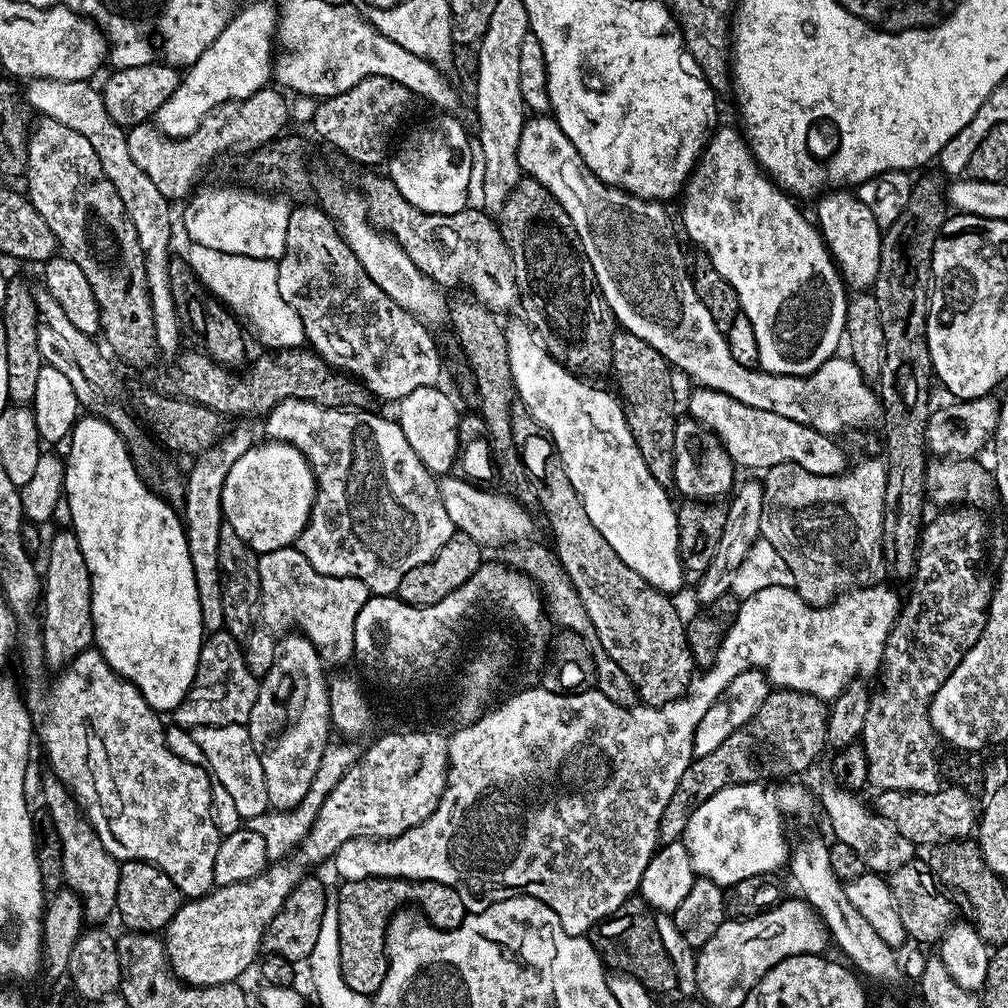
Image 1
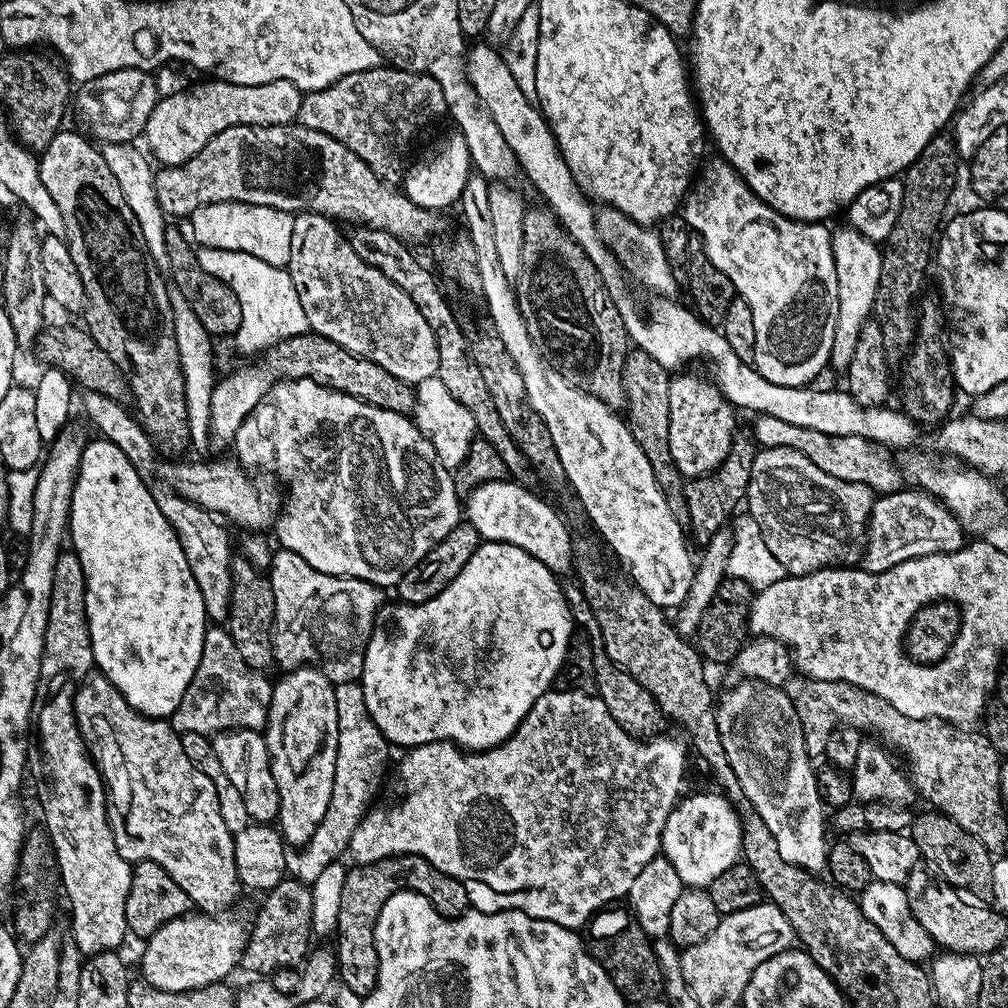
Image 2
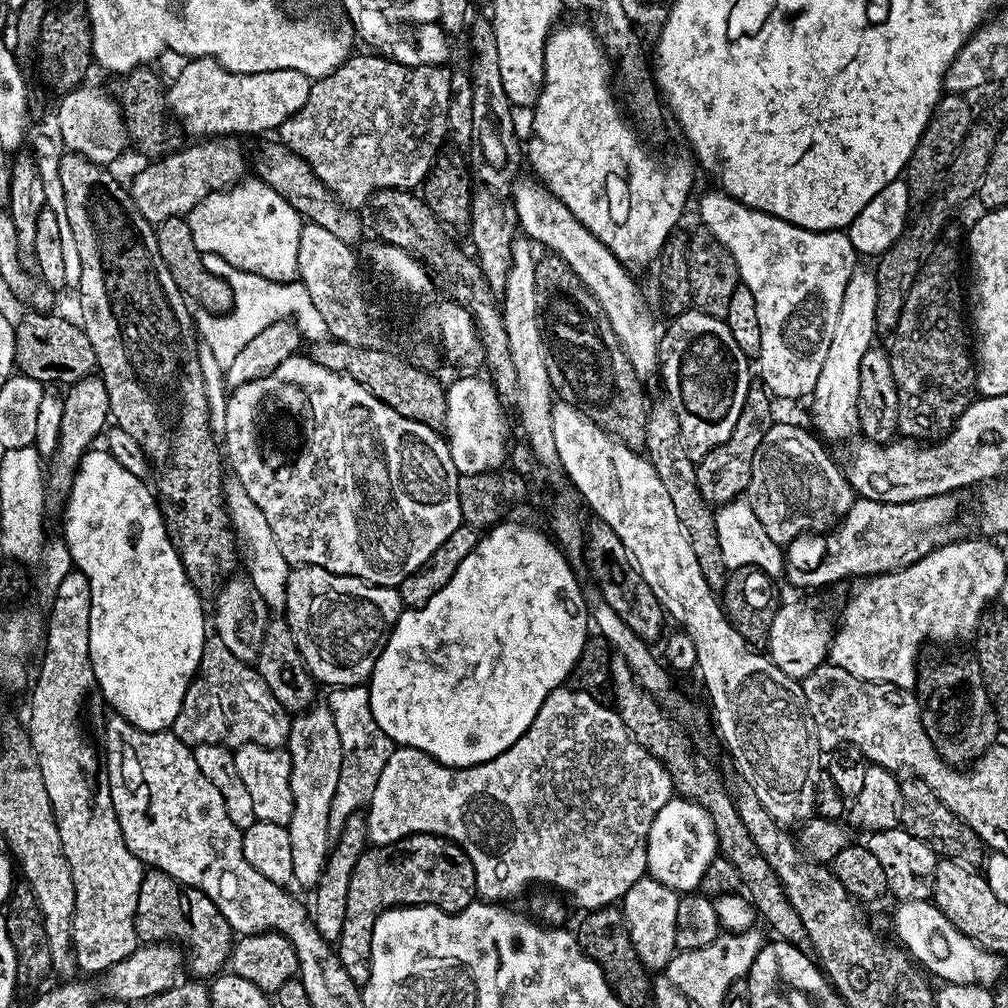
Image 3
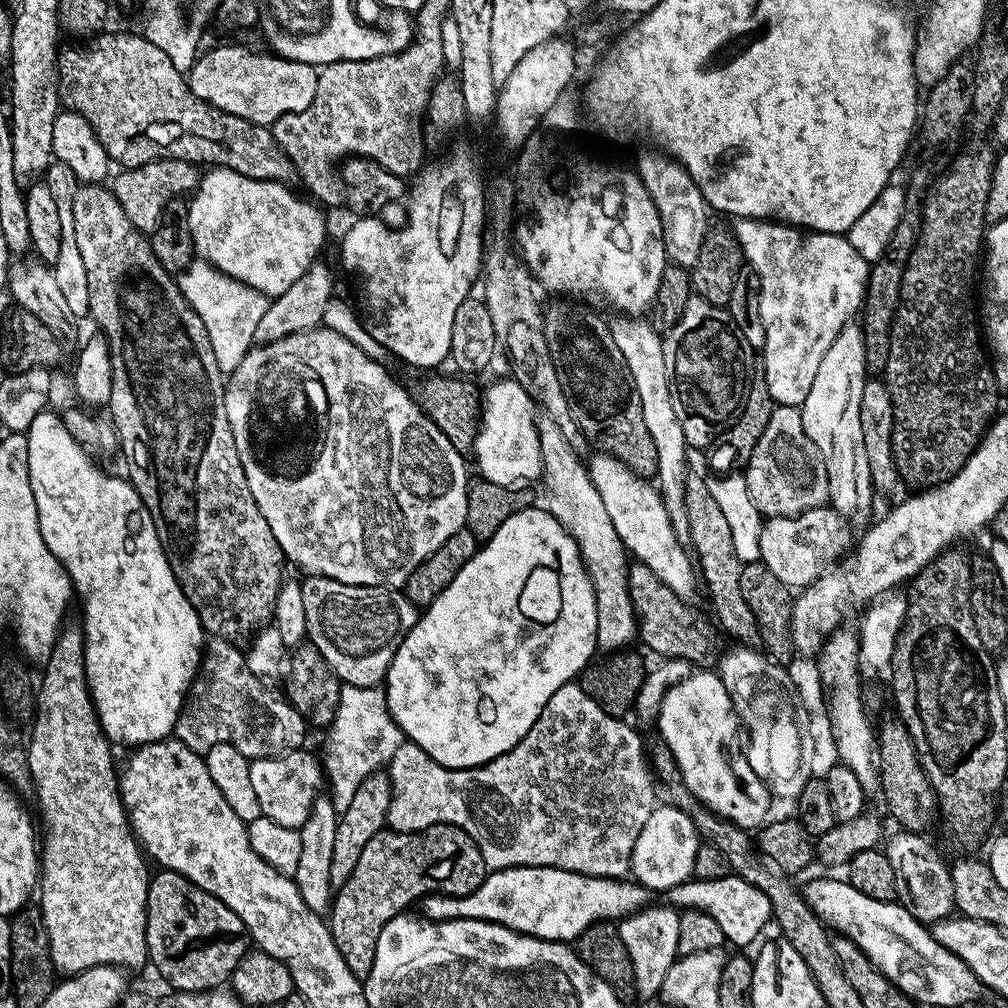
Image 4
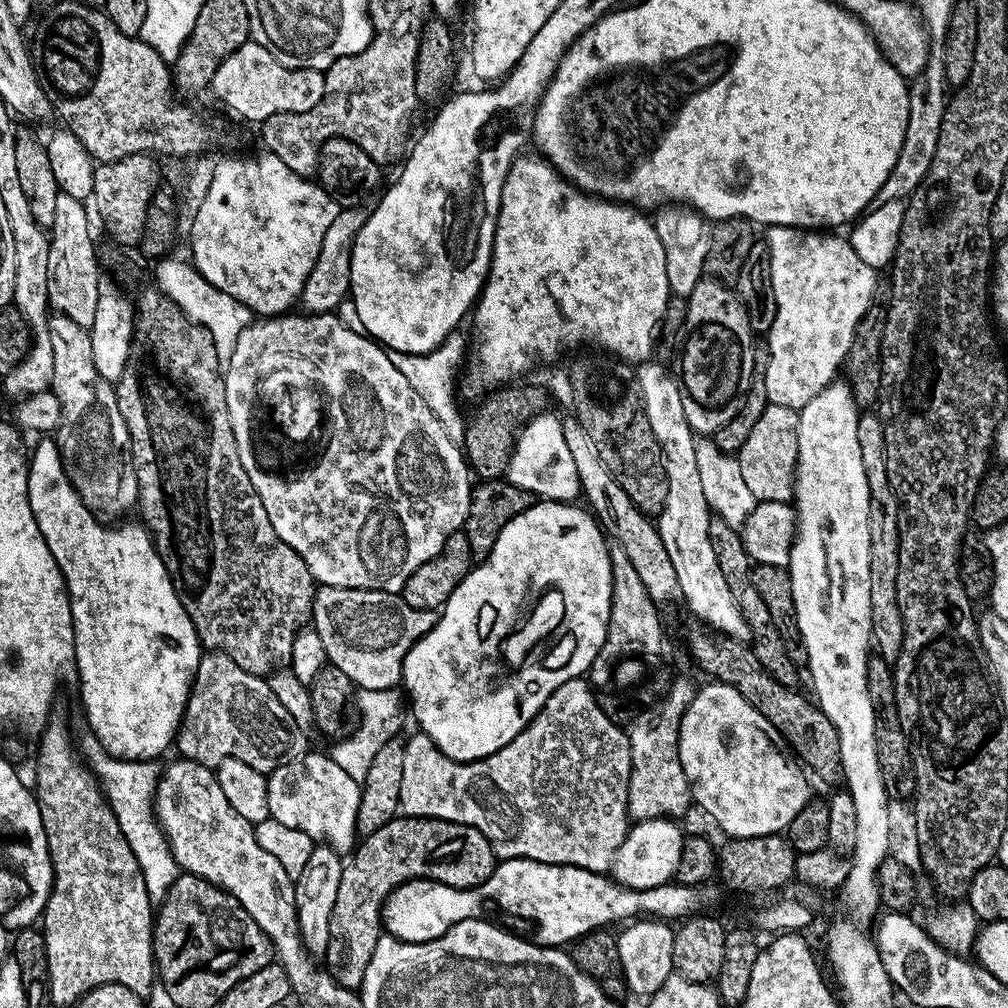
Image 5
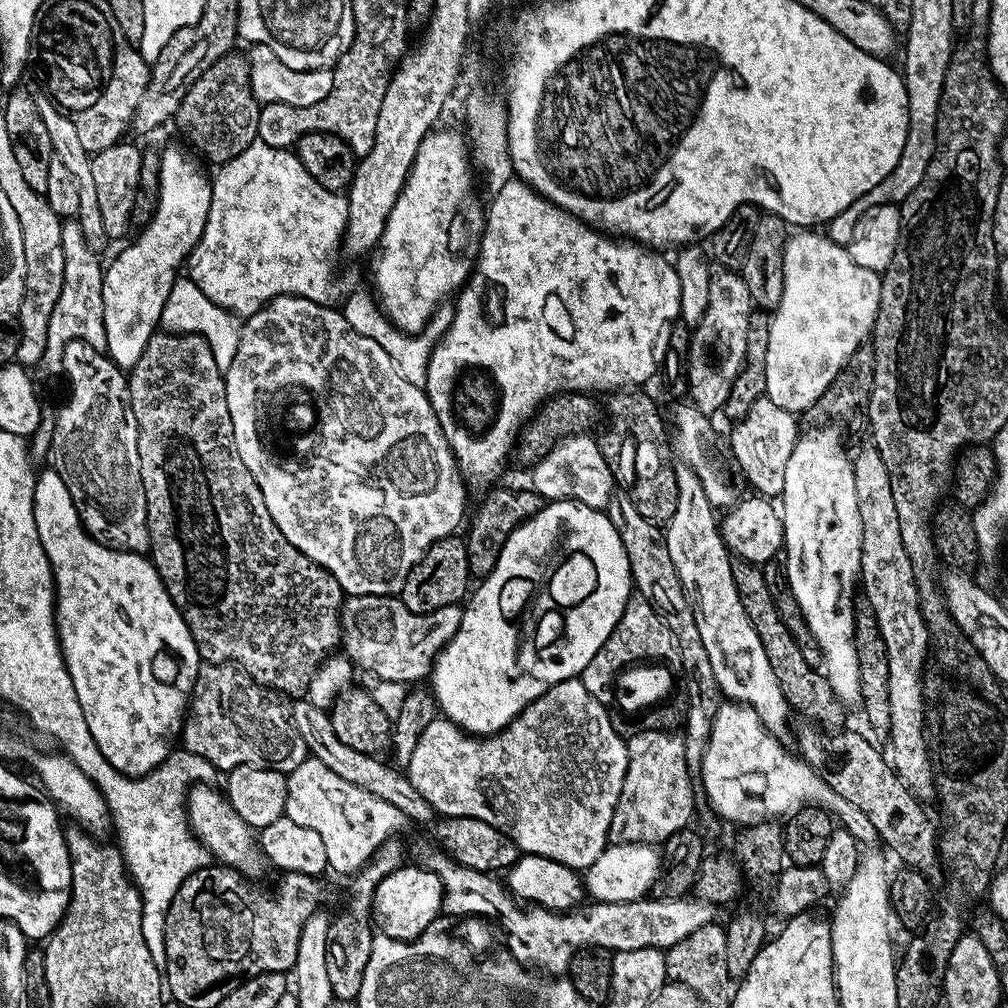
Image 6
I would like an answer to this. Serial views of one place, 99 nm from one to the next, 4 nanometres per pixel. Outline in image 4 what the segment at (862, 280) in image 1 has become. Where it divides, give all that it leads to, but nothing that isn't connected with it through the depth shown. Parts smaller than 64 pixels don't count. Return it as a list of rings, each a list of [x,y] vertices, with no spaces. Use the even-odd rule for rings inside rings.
[[[850,322],[834,338],[822,362],[818,362],[818,374],[810,382],[810,394],[806,394],[799,407],[802,426],[824,459],[831,507],[849,522],[862,519],[871,510],[874,495],[870,462],[866,462],[866,446],[862,446],[862,418],[858,418],[862,386],[868,375],[863,327]]]

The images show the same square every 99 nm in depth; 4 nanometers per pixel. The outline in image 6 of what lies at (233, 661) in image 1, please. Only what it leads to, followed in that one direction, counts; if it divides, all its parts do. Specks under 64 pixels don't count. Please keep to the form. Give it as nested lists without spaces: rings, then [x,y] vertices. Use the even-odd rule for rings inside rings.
[[[201,663],[182,729],[182,744],[187,751],[206,758],[218,770],[229,770],[243,764],[254,764],[257,768],[273,768],[275,772],[293,772],[301,762],[309,759],[306,742],[292,721],[291,711],[285,701],[270,688],[255,684],[235,664]]]

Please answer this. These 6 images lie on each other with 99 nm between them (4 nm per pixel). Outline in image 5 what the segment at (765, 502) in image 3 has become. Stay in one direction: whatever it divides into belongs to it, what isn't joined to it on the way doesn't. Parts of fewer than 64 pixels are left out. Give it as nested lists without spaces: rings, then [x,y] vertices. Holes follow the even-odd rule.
[[[768,403],[766,410],[762,410],[762,418],[754,422],[750,438],[746,438],[740,448],[738,459],[743,481],[756,502],[788,502],[793,499],[799,421],[800,414],[797,409]]]

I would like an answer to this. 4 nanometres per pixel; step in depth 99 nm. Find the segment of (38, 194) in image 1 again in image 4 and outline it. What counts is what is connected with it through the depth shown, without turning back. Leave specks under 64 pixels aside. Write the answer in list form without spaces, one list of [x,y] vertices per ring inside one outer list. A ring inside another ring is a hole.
[[[86,184],[76,189],[76,197],[73,204],[74,214],[74,237],[78,244],[79,253],[82,254],[83,265],[86,266],[87,285],[89,287],[89,313],[91,318],[96,319],[96,324],[101,333],[107,337],[108,349],[110,350],[110,358],[112,359],[112,389],[110,390],[110,398],[108,399],[106,408],[110,413],[110,420],[115,425],[116,432],[119,436],[119,447],[124,452],[124,456],[128,459],[128,472],[126,471],[127,479],[134,486],[134,490],[142,498],[142,502],[146,506],[146,510],[150,510],[150,518],[154,518],[154,530],[158,530],[158,538],[162,542],[162,550],[166,554],[166,558],[170,560],[170,570],[174,570],[174,578],[178,582],[178,586],[182,586],[182,594],[186,594],[186,598],[190,602],[190,606],[194,606],[194,610],[198,614],[201,626],[204,627],[205,633],[212,638],[224,637],[233,642],[239,641],[239,636],[245,638],[251,637],[253,634],[260,631],[273,619],[273,608],[276,602],[276,596],[279,594],[281,586],[282,574],[280,574],[280,567],[286,564],[286,557],[284,551],[278,546],[278,542],[274,538],[274,534],[270,530],[270,526],[266,522],[266,518],[262,518],[262,510],[258,510],[258,502],[254,502],[254,494],[250,494],[250,486],[246,482],[246,474],[242,470],[242,462],[238,458],[238,446],[234,446],[234,434],[230,430],[230,422],[226,418],[226,406],[224,405],[224,389],[226,387],[225,373],[220,373],[220,364],[216,361],[216,352],[218,356],[218,348],[211,340],[210,330],[202,322],[202,318],[198,318],[198,314],[188,302],[187,295],[180,291],[180,285],[174,279],[173,273],[167,272],[162,266],[162,262],[158,262],[158,258],[154,258],[154,250],[152,249],[152,241],[145,233],[140,232],[135,226],[134,222],[130,222],[130,218],[126,218],[126,210],[122,210],[122,206],[118,206],[118,198],[114,198],[111,187],[104,184]]]

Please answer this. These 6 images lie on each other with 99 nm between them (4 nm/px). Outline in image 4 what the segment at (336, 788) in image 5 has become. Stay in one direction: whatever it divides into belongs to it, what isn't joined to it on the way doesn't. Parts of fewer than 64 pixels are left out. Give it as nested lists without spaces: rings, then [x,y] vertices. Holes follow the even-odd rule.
[[[305,750],[288,752],[284,756],[271,756],[265,760],[253,760],[249,766],[250,782],[258,797],[261,816],[278,822],[278,826],[290,826],[299,830],[311,812],[312,804],[321,795],[322,764]]]

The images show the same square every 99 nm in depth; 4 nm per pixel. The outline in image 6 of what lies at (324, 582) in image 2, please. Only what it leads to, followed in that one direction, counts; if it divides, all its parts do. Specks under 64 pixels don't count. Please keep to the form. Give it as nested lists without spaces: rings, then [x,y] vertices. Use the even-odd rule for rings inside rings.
[[[348,596],[340,609],[340,634],[342,652],[357,669],[365,668],[378,680],[398,682],[405,686],[429,675],[436,656],[454,638],[460,628],[460,604],[442,606],[433,612],[411,612],[396,596]]]

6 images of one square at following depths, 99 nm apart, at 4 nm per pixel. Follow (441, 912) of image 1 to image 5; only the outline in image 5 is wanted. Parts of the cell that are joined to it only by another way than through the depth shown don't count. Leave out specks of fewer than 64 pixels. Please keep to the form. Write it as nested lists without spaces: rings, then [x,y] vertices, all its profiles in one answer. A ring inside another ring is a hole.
[[[403,814],[387,820],[382,827],[363,837],[356,844],[350,859],[344,864],[342,882],[338,882],[338,898],[334,898],[334,910],[330,914],[327,972],[344,988],[353,990],[361,988],[366,978],[366,966],[370,966],[370,958],[374,958],[374,946],[378,946],[382,935],[381,912],[384,900],[400,884],[411,880],[433,880],[456,888],[474,888],[490,878],[497,863],[498,857],[494,854],[490,842],[484,837],[482,830],[474,826]]]

